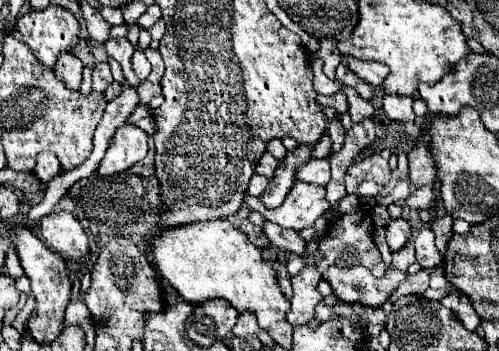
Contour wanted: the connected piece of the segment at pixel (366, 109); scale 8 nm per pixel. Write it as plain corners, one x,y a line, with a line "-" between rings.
343,85
341,89
343,89
343,93
347,95
347,101
349,101
349,115
351,115
353,123
361,123
363,119
371,119
371,117
375,117
375,109
373,109
373,105
371,105
369,101
361,99
361,97
355,93
355,89
345,87
345,85

